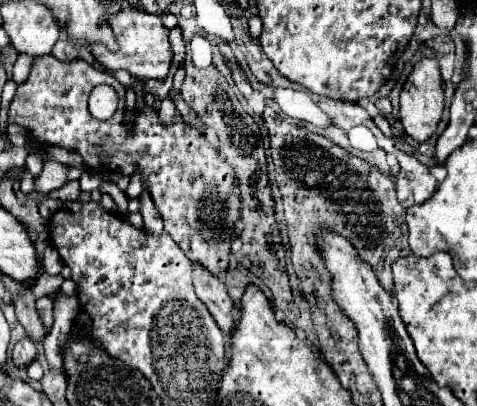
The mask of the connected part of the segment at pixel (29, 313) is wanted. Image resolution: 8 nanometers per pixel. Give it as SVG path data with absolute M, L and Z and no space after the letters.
M24 291L14 297L14 309L20 325L34 337L34 339L44 339L44 325L34 309L34 295L30 291Z

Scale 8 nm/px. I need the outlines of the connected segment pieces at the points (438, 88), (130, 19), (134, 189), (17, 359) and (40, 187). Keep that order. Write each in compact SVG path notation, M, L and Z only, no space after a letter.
M426 57L414 67L400 93L400 123L404 125L406 135L410 135L418 143L424 143L434 135L442 119L442 111L444 111L444 89L442 89L440 67L434 57Z
M122 7L120 13L108 15L102 21L112 27L118 49L110 51L102 43L90 43L88 49L100 65L104 65L110 71L126 69L136 79L166 79L166 75L170 71L172 51L170 51L170 41L168 41L168 29L164 27L164 23L158 15L150 15L136 7Z
M136 171L136 174L132 175L132 177L130 178L126 194L132 200L139 197L142 191L143 185L141 181L141 175L138 174L138 171Z
M20 339L12 349L12 363L16 367L28 367L36 359L36 345L30 339Z
M44 161L44 171L42 175L36 179L36 191L38 193L50 193L54 189L60 189L66 185L66 173L68 167L62 165L60 161Z

